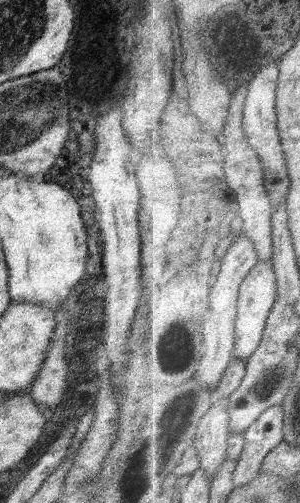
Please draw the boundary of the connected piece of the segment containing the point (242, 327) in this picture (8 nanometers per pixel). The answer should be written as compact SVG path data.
M273 260L259 262L255 269L246 277L241 288L239 299L239 318L237 319L237 344L235 355L248 361L256 354L265 339L269 319L276 307L280 293L280 279Z

